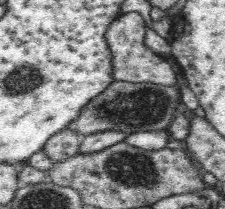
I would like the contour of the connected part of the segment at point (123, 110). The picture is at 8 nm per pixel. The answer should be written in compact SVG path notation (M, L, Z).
M110 82L103 92L98 93L80 108L79 116L70 121L67 129L78 135L92 135L104 131L131 134L137 131L166 130L180 110L180 93L173 86L154 83Z

